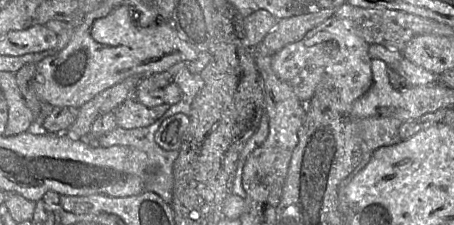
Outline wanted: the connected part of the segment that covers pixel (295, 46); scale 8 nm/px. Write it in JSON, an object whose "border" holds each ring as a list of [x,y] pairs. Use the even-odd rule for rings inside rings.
{"border":[[[332,16],[310,30],[303,39],[285,46],[272,56],[271,66],[277,77],[289,84],[304,104],[313,97],[322,77],[330,77],[341,101],[352,105],[373,84],[369,47],[370,44],[349,30],[343,20]]]}

